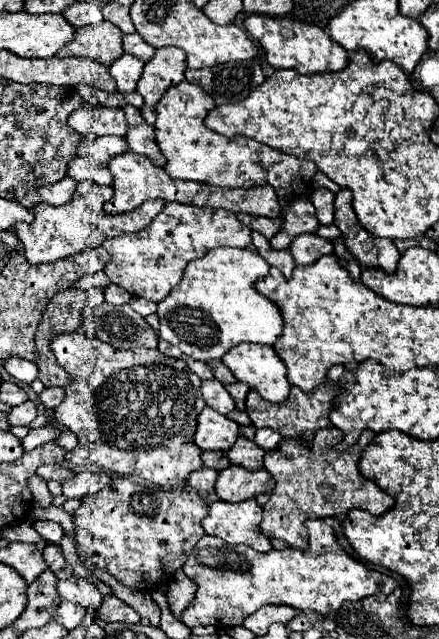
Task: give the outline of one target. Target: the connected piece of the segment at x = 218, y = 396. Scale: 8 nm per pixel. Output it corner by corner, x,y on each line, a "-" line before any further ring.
211,379
211,381
203,381
201,383
201,393
203,393
203,399
205,403
215,409
217,413
221,415
227,415
235,409
235,403
229,395
229,391
225,389
223,383
219,383
217,379

